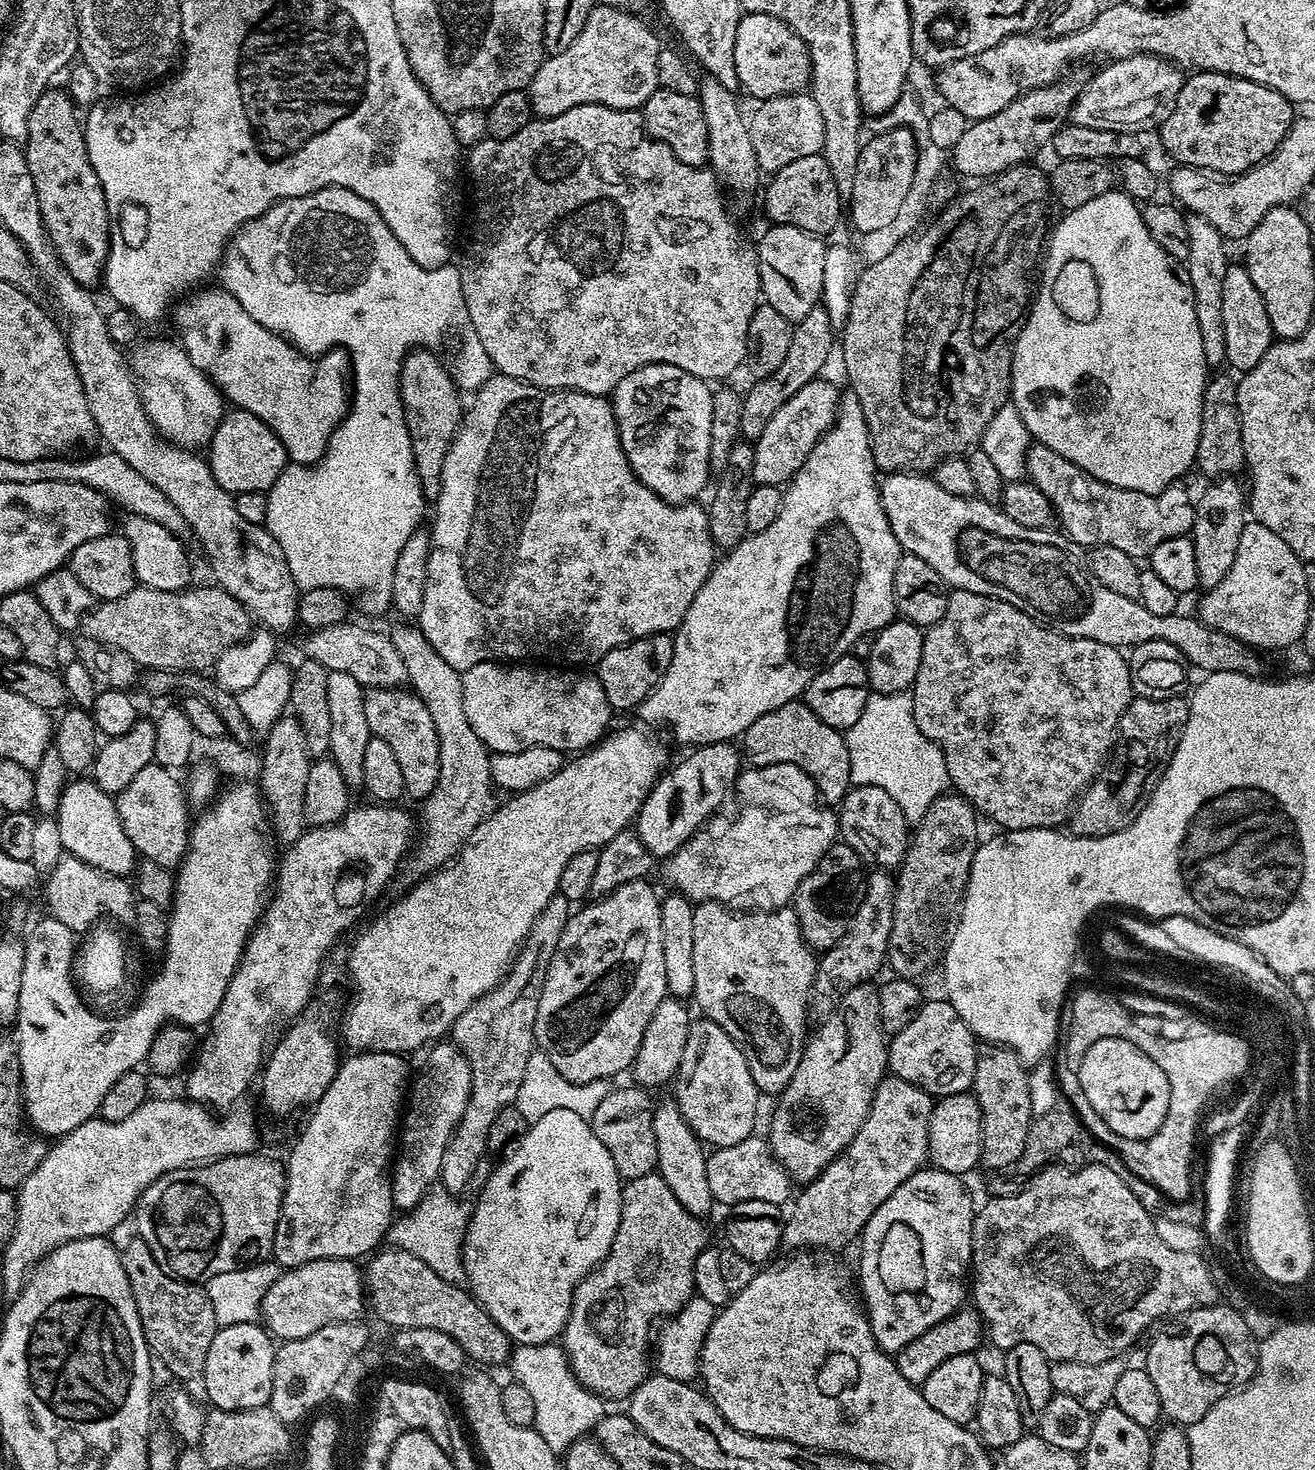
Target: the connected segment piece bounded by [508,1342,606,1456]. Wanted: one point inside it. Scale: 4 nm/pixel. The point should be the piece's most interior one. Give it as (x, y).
(564, 1409)

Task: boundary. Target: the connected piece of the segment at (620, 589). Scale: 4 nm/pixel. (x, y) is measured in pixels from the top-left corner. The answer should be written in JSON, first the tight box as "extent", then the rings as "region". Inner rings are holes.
{"extent":[418,374,718,674],"region":[[[493,374],[482,387],[476,389],[471,400],[472,405],[470,403],[467,405],[466,411],[460,421],[460,428],[457,430],[450,450],[442,462],[440,493],[434,502],[436,517],[432,520],[432,528],[430,527],[432,549],[430,550],[430,558],[428,559],[428,577],[426,578],[426,590],[422,598],[422,610],[418,617],[418,627],[423,632],[424,637],[430,642],[430,646],[434,646],[434,650],[446,662],[450,662],[450,666],[454,666],[457,672],[463,674],[470,666],[478,666],[487,660],[497,662],[548,662],[544,660],[561,660],[564,666],[592,666],[599,662],[610,650],[614,650],[623,644],[628,644],[631,640],[637,640],[643,636],[653,636],[659,632],[675,633],[682,622],[682,618],[686,618],[686,610],[690,610],[690,602],[694,602],[694,594],[698,594],[698,590],[702,590],[702,582],[706,582],[706,578],[712,572],[712,565],[718,556],[718,549],[712,543],[707,511],[703,507],[699,508],[699,503],[696,502],[667,504],[665,500],[658,498],[658,494],[654,494],[654,490],[647,488],[637,478],[634,470],[630,466],[630,462],[626,458],[626,454],[622,450],[622,442],[618,434],[614,410],[612,409],[611,403],[605,397],[571,390],[539,388],[533,384],[522,382],[518,378]]]}

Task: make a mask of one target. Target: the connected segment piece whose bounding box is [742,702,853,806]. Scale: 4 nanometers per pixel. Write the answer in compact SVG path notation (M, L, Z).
M803 702L778 706L778 710L762 714L758 722L744 731L742 752L747 763L757 768L765 768L768 764L798 766L816 783L817 793L832 806L839 805L849 788L853 787L847 739L841 729L826 726L826 722L822 722L822 718L818 718L818 714Z

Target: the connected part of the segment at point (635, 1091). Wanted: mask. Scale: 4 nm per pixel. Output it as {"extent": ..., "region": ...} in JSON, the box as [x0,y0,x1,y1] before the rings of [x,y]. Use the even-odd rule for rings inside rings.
{"extent":[590,1086,658,1181],"region":[[[639,1086],[632,1088],[613,1087],[598,1102],[598,1110],[590,1118],[594,1134],[598,1134],[598,1142],[610,1150],[610,1158],[614,1158],[614,1166],[618,1170],[621,1181],[653,1175],[657,1171],[658,1142],[654,1136],[654,1100],[649,1093]]]}

